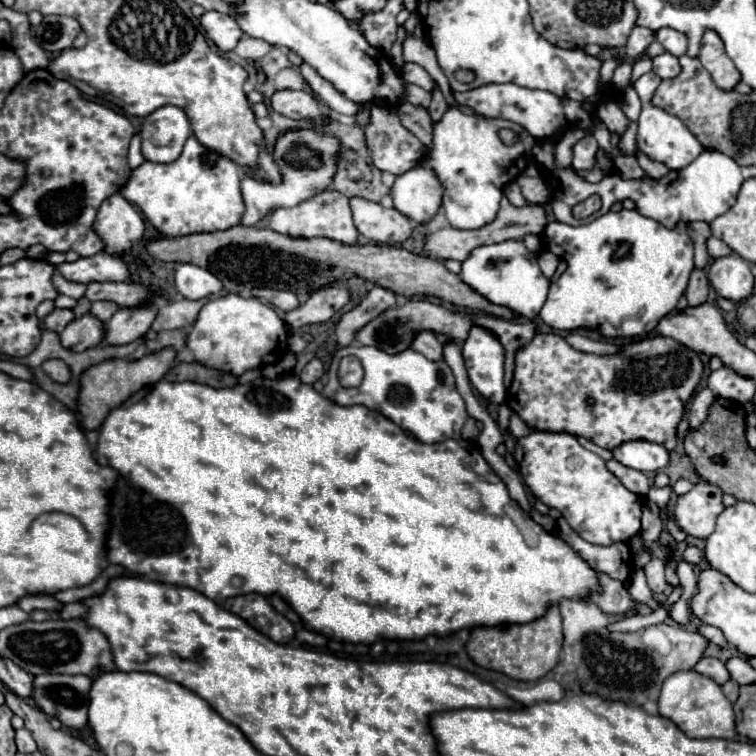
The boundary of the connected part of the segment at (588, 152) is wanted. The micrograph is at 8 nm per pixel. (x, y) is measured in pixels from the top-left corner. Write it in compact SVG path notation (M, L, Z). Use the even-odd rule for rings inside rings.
M586 135L584 139L580 139L574 145L574 159L572 159L572 167L574 169L590 169L594 165L594 157L598 151L598 143L592 135Z

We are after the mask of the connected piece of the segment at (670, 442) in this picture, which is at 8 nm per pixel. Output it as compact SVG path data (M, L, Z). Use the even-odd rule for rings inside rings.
M538 333L530 345L518 349L514 381L508 387L506 403L508 407L536 431L564 431L576 437L586 437L602 449L616 449L626 441L646 439L664 445L668 451L676 447L676 427L684 415L684 405L700 383L702 361L698 353L680 345L670 337L646 337L632 345L626 345L626 351L612 357L588 355L572 349L562 337ZM594 397L594 405L588 405L586 399Z

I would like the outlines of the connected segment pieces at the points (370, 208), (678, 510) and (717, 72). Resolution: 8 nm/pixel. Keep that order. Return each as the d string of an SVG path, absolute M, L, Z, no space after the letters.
M350 199L350 207L358 233L378 245L404 243L412 235L412 221L396 209L386 209L380 203L364 199Z
M700 481L692 487L690 493L680 495L674 507L674 519L682 531L692 537L706 539L714 533L716 517L724 511L722 489Z
M706 31L704 33L698 59L702 61L704 69L712 75L714 83L718 85L718 89L732 91L740 83L742 75L738 73L738 69L732 63L732 59L726 55L724 43L714 31Z

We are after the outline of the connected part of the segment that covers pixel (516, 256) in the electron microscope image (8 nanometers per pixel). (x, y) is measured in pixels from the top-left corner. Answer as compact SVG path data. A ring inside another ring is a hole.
M502 241L496 245L484 245L474 249L472 255L462 263L460 277L488 301L510 307L526 319L538 317L550 287L550 281L542 275L538 267L536 253L528 251L522 241Z

